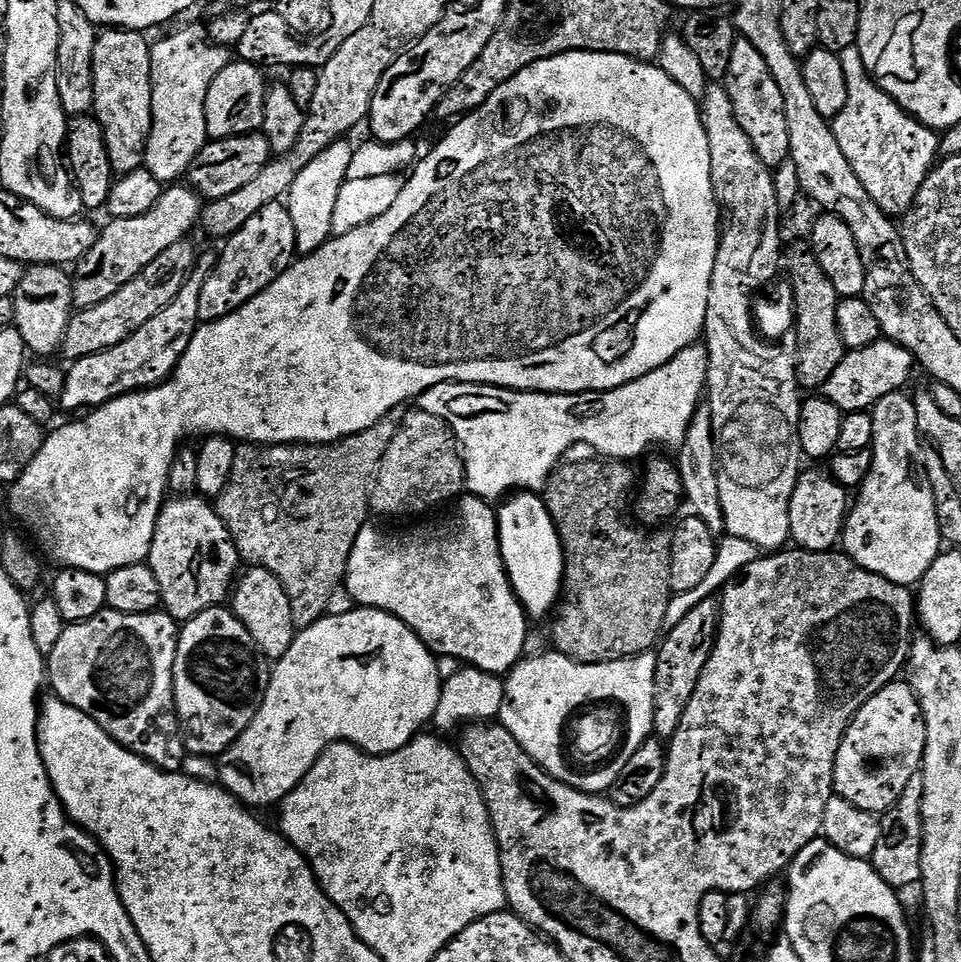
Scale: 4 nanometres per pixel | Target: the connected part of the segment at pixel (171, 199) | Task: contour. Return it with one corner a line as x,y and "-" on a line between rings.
168,186
160,193
154,210
146,210
146,214
138,214
138,218
109,219
105,228
99,229
94,246
90,246
90,254
81,258
75,265
72,282
72,302
77,309
93,308
98,302
106,302
110,294
118,294
130,278
138,278
158,254
166,254
170,246
189,235
192,227
202,220
202,197
195,188

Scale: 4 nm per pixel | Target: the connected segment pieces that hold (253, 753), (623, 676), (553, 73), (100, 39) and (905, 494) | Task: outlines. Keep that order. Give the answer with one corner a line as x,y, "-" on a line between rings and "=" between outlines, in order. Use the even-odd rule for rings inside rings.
358,606
354,610
350,610
350,614
338,614
337,616
325,614
321,616
320,620
314,622
309,628
299,629
290,650
286,650
282,659
275,661
270,686
266,690
266,698
262,702
258,714
254,714
254,722
250,722
250,726
246,726
243,734
218,757
218,783
220,787
225,788
231,796
235,796
241,804
251,806
253,809
264,808
267,804
276,806
294,791
298,782
302,782
302,778
306,778
306,774
312,769
314,762
318,762
318,758
332,744
352,744
372,756
385,756
391,752
402,750
402,746
406,746
415,736
421,735
427,729
424,728
427,724
429,727
433,723
442,687
436,661
437,657
434,653
403,622
377,608
=
549,650
545,656
530,656
521,659
507,673
504,680
504,705
499,719
510,730
510,734
514,734
529,758
549,776
578,789
579,792
607,793
615,779
622,774
623,767
630,762
631,755
653,735
655,655
652,652
643,652
640,656
631,656
628,660
609,664
579,664
555,650
-
598,700
615,700
622,709
625,717
622,755
615,767
606,774
571,775
561,761
558,746
567,712
584,702
=
563,52
563,53
562,53
562,54
558,54
558,55
557,55
557,56
551,56
551,57
550,57
550,58
546,58
546,59
545,59
545,60
543,60
543,61
542,61
542,62
534,62
534,63
533,63
533,64
531,64
531,65
530,65
530,66
526,66
526,70
522,70
522,71
521,71
521,72
519,72
519,73
518,73
518,74
514,74
514,78
510,78
510,82
506,82
506,83
505,83
505,84
503,84
503,85
502,85
502,86
498,86
498,90
494,90
494,94
490,94
490,98
486,98
486,102
485,102
485,103
484,103
484,104
483,104
483,105
482,105
482,106
481,106
481,107
480,107
480,108
479,108
479,109
478,109
478,111
477,111
477,112
470,112
470,113
468,113
468,115
466,115
466,116
461,116
461,117
460,117
460,119
459,119
459,120
457,120
457,121
455,121
455,123
453,123
453,124
452,124
452,125
451,125
451,127
449,127
449,128
452,128
452,129
450,129
450,130
449,130
449,132
448,132
448,137
446,137
446,138
445,138
445,140
444,140
444,141
442,141
442,142
441,142
441,144
440,144
440,145
438,145
438,146
437,146
437,148
436,148
436,149
434,149
434,150
433,150
433,152
432,152
432,153
430,153
430,154
429,154
429,156
428,156
428,157
426,157
426,158
425,158
425,160
424,160
424,161
423,161
423,159
421,159
421,160
420,160
420,161
419,161
419,163
417,163
417,164
416,164
416,165
415,165
415,167
413,167
413,168
412,168
412,169
411,169
411,172
410,172
410,174
412,174
412,177
410,177
410,178
408,178
408,177
407,177
407,179
405,179
405,180
404,180
404,181
403,181
403,188
402,188
402,190
401,190
401,193
400,193
400,194
399,194
399,196
398,196
398,200
397,200
397,201
396,201
396,202
394,202
394,206
392,206
392,208
390,208
390,210
388,210
388,212
386,212
386,213
384,213
384,214
382,214
382,216
381,216
381,217
378,217
378,218
376,218
376,219
374,219
374,221
371,221
371,222
370,222
370,223
368,223
368,224
366,224
366,225
362,225
362,226
358,226
358,228
357,228
357,229
354,229
354,230
352,230
352,232
350,232
350,233
348,233
348,234
346,234
346,235
345,235
345,236
335,236
335,235
333,235
333,237
332,237
332,239
330,239
330,240
327,240
327,242
325,242
325,244
324,244
324,245
323,245
323,246
321,246
321,248
319,248
319,249
318,249
318,251
316,251
316,252
314,252
314,253
312,253
312,255
310,255
310,256
300,256
300,257
299,257
299,259
297,259
297,260
296,260
296,261
295,261
295,263
293,263
293,265
292,265
292,267
291,267
291,268
287,268
287,269
286,269
286,270
285,270
285,272
283,272
283,273
282,273
282,274
281,274
281,275
280,275
280,276
279,276
279,277
278,277
278,278
277,278
277,279
276,279
276,281
274,281
274,282
273,282
273,283
272,283
272,284
271,284
271,285
270,285
270,286
266,286
266,290
262,290
262,294
258,294
258,295
257,295
257,296
255,296
255,297
254,297
254,298
250,298
250,302
246,302
246,306
242,306
242,307
241,307
241,308
239,308
239,309
238,309
238,310
234,310
234,314
226,314
226,318
222,318
222,319
221,319
221,320
210,320
210,321
207,321
207,322
204,322
204,323
201,323
201,325
200,325
200,327
199,327
199,328
197,328
197,329
196,329
196,333
195,333
195,334
194,334
194,338
193,338
193,339
192,339
192,341
191,341
191,342
190,342
190,346
189,346
189,347
188,347
188,349
187,349
187,350
186,350
186,354
182,354
182,358
181,358
181,359
180,359
180,361
179,361
179,362
178,362
178,366
177,366
177,367
176,367
176,369
175,369
175,370
173,370
173,371
172,371
172,374
171,374
171,377
170,377
170,378
169,378
169,379
167,379
167,380
165,380
165,381
164,381
164,383
163,383
163,384
157,384
157,385
156,385
156,387
155,387
155,388
145,388
145,389
143,389
143,390
141,390
141,391
139,391
139,392
131,392
131,393
130,393
130,394
126,394
126,395
125,395
125,396
119,396
119,397
118,397
118,398
117,398
117,399
116,399
116,400
111,400
111,401
110,401
110,402
109,402
109,403
108,403
108,404
103,404
103,406
102,406
102,407
101,407
101,408
94,408
94,409
91,409
91,411
89,411
89,412
88,412
88,413
87,413
87,414
84,414
84,415
81,415
81,416
80,416
80,417
79,417
79,418
76,418
76,419
80,419
80,418
81,418
81,420
76,420
76,421
74,421
74,422
73,422
73,424
64,424
64,425
62,425
62,426
61,426
61,428
60,428
60,429
58,429
58,430
57,430
57,432
51,432
51,431
49,431
49,432
48,432
48,433
47,433
47,435
45,435
45,437
44,437
44,445
42,445
42,446
41,446
41,448
40,448
40,449
39,449
39,450
38,450
38,454
37,454
37,455
36,455
36,457
35,457
35,458
34,458
34,462
30,462
30,466
26,466
26,470
25,470
25,471
24,471
24,472
23,472
23,473
22,473
22,474
21,474
21,475
20,475
20,476
19,476
19,478
17,478
17,479
16,479
16,482
15,482
15,484
13,484
13,485
11,485
11,488
10,488
10,491
9,491
9,492
8,492
8,493
7,493
7,507
8,507
8,508
9,508
9,509
10,509
10,511
11,511
11,510
12,510
12,512
13,512
13,514
14,514
14,515
16,515
16,516
17,516
17,518
18,518
18,519
20,519
20,520
21,520
21,522
22,522
22,523
24,523
24,524
25,524
25,526
26,526
26,527
28,527
28,528
29,528
29,530
30,530
30,531
32,531
32,536
33,536
33,538
34,538
34,539
36,539
36,540
37,540
37,542
38,542
38,543
40,543
40,544
41,544
41,546
42,546
42,547
44,547
44,552
45,552
45,553
44,553
44,552
43,552
43,555
44,555
44,556
45,556
45,557
47,557
47,556
46,556
46,555
48,555
48,556
49,556
49,558
50,558
50,559
52,559
52,560
57,560
57,562
58,562
58,563
57,563
57,565
60,565
60,566
63,566
63,567
65,567
65,568
77,568
77,569
78,569
78,570
90,570
90,571
91,571
91,572
98,572
98,573
101,573
101,574
107,574
107,573
110,573
110,572
112,572
112,571
114,571
114,569
115,569
115,568
121,568
121,567
122,567
122,566
134,566
134,565
135,565
135,564
143,564
143,563
145,563
145,561
147,561
147,558
148,558
148,555
149,555
149,554
150,554
150,546
151,546
151,545
152,545
152,539
153,539
153,538
154,538
154,530
155,530
155,529
156,529
156,523
157,523
157,522
158,522
158,518
159,518
159,517
160,517
160,510
161,510
161,508
163,508
163,507
164,507
164,501
165,501
165,499
166,499
166,493
167,493
167,492
168,492
168,475
169,475
169,474
170,474
170,466
171,466
171,465
172,465
172,463
173,463
173,462
174,462
174,458
175,458
175,457
176,457
176,453
177,453
177,452
179,452
179,451
180,451
180,449
181,449
181,447
182,447
182,445
183,445
183,444
184,444
184,443
185,443
185,441
187,441
187,440
184,440
184,439
186,439
186,438
187,438
187,436
200,436
200,437
199,437
199,438
204,438
204,437
208,437
208,438
211,438
211,437
214,437
214,436
226,436
226,437
228,437
228,439
229,439
229,440
231,440
231,441
233,441
233,442
247,442
247,443
249,443
249,444
262,444
262,445
265,445
265,446
271,446
271,445
274,445
274,444
332,444
332,443
334,443
334,442
335,442
335,440
341,440
341,438
343,438
343,437
344,437
344,436
353,436
353,435
354,435
354,434
358,434
358,433
359,433
359,432
361,432
361,431
362,431
362,430
366,430
366,429
367,429
367,428
369,428
369,427
370,427
370,426
374,426
374,425
375,425
375,424
377,424
377,422
378,422
378,421
379,421
379,420
381,420
381,419
382,419
382,418
383,418
383,416
385,416
385,414
387,414
387,413
388,413
388,412
389,412
389,411
390,411
390,410
394,410
394,409
395,409
395,408
399,408
399,407
401,407
401,406
404,406
404,405
407,405
407,403
406,403
406,402
407,402
407,400
412,400
412,401
415,401
415,400
416,400
416,399
417,399
417,398
419,398
419,397
420,397
420,395
422,395
422,393
423,393
423,392
425,392
425,391
426,391
426,390
430,390
430,389
431,389
431,388
433,388
433,387
434,387
434,386
438,386
438,385
439,385
439,384
492,384
492,385
494,385
494,387
496,387
496,388
514,388
514,389
516,389
516,391
518,391
518,392
554,392
554,393
557,393
557,394
579,394
579,393
582,393
582,392
609,392
609,391
610,391
610,390
614,390
614,389
615,389
615,388
617,388
617,387
618,387
618,386
626,386
626,385
627,385
627,384
629,384
629,383
630,383
630,382
634,382
634,381
635,381
635,380
637,380
637,379
638,379
638,378
642,378
642,377
643,377
643,376
645,376
645,375
646,375
646,374
650,374
650,373
651,373
651,372
653,372
653,371
654,371
654,370
658,370
658,369
659,369
659,368
661,368
661,366
663,366
663,365
664,365
664,364
665,364
665,363
666,363
666,362
670,362
670,361
671,361
671,360
672,360
672,359
673,359
673,358
675,358
675,357
676,357
676,355
678,355
678,353
680,353
680,350
681,350
681,348
689,348
689,346
690,346
690,345
691,345
691,344
694,344
694,343
697,343
697,341
699,341
699,340
700,340
700,339
701,339
701,336
702,336
702,333
703,333
703,330
704,330
704,306
705,306
705,305
707,305
707,304
708,304
708,299
709,299
709,298
710,298
710,278
711,278
711,277
712,277
712,275
713,275
713,274
714,274
714,258
715,258
715,257
716,257
716,255
717,255
717,254
718,254
718,246
719,246
719,245
720,245
720,233
721,233
721,231
722,231
722,225
721,225
721,222
720,222
720,214
721,214
721,211
722,211
722,209
721,209
721,207
720,207
720,205
719,205
719,204
717,204
717,203
716,203
716,195
715,195
715,194
714,194
714,186
713,186
713,185
712,185
712,175
711,175
711,174
710,174
710,142
706,142
706,130
705,130
705,129
704,129
704,117
703,117
703,115
702,115
702,108
701,108
701,105
700,105
700,104
699,104
699,103
697,103
697,101
695,101
695,100
693,100
693,98
692,98
692,96
691,96
691,95
690,95
690,94
686,94
686,90
682,90
682,86
678,86
678,85
677,85
677,84
675,84
675,82
674,82
674,81
673,81
673,80
671,80
671,78
670,78
670,77
668,77
668,76
667,76
667,75
666,75
666,73
664,73
664,71
663,71
663,70
662,70
662,69
660,69
660,68
659,68
659,67
658,67
658,66
657,66
657,65
656,65
656,64
655,64
655,63
652,63
652,62
641,62
641,61
638,61
638,60
631,60
631,59
630,59
630,58
629,58
629,56
623,56
623,55
622,55
622,54
614,54
614,53
613,53
613,52
=
108,28
96,37
94,46
94,102
92,107
106,138
110,166
117,177
144,167
144,155
152,129
152,44
145,33
131,28
=
899,391
880,399
870,415
874,422
873,464
859,487
858,502
849,509
840,544
856,564
910,588
925,576
944,544
917,428
917,408
907,393

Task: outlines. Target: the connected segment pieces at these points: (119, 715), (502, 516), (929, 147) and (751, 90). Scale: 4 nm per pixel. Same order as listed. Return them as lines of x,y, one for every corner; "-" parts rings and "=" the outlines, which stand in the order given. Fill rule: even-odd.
105,610
86,622
78,622
65,627
58,646
54,646
54,650
46,657
46,680
50,688
52,684
51,691
58,699
78,710
82,710
82,714
94,718
94,722
98,722
98,726
102,726
102,730
106,730
106,734
110,734
123,748
129,748
134,754
138,754
143,760
149,760
151,764
164,769
165,772
178,772
184,767
186,755
185,735
180,730
180,719
176,717
176,703
174,702
174,658
176,657
179,641
180,628
178,627
177,617
163,610
154,612
114,612
=
521,490
509,495
499,505
498,519
500,522
500,549
504,559
504,569
508,571
508,581
516,592
516,597
524,605
529,617
544,616
557,607
564,587
564,551
558,530
550,518
550,510
543,499
535,491
=
859,48
839,53
842,74
846,74
846,106
842,114
831,121
834,138
846,154
846,162
858,174
858,182
866,186
866,194
878,202
886,215
900,218
916,200
924,179
932,171
940,156
940,136
933,129
919,124
876,85
862,62
=
737,39
732,47
726,87
734,102
734,118
738,118
738,126
746,130
746,138
750,138
754,154
762,158
767,168
779,168
792,155
790,130
786,130
786,106
782,106
782,90
778,90
778,82
774,82
774,74
770,74
762,54
758,54
758,50
754,50
746,39

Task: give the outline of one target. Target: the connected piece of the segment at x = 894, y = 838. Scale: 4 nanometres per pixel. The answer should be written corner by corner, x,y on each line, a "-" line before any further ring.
920,775
910,778
902,798
893,808
883,813
878,834
878,846
870,858
873,870
886,881
891,888
903,890
919,885
922,874
922,778

